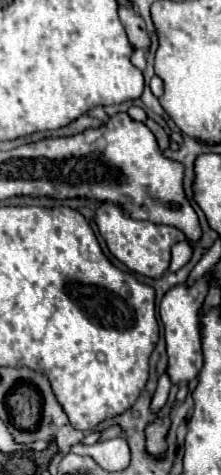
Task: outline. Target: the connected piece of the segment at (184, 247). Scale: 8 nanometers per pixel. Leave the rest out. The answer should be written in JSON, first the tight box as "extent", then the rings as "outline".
{"extent":[170,242,192,272],"outline":[[[178,242],[174,248],[172,248],[172,262],[170,262],[170,272],[176,272],[180,270],[192,256],[192,248],[188,242]]]}

